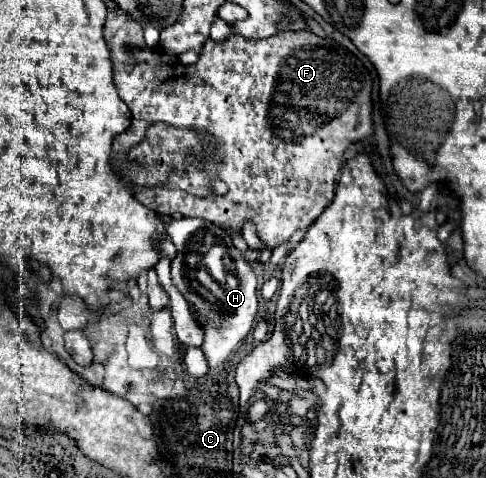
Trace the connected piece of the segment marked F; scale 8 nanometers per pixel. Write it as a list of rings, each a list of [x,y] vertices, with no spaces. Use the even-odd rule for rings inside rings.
[[[127,18],[127,22],[111,36],[109,50],[117,92],[129,106],[133,118],[127,132],[121,132],[121,136],[115,136],[113,140],[113,170],[141,204],[161,216],[173,216],[177,212],[183,216],[197,216],[237,234],[241,234],[243,224],[251,220],[263,242],[269,248],[275,248],[287,242],[297,230],[307,228],[331,204],[335,196],[335,180],[343,164],[343,152],[349,144],[373,134],[373,78],[369,70],[347,48],[329,36],[319,38],[309,28],[277,32],[277,36],[269,36],[269,40],[245,40],[243,36],[233,36],[231,28],[227,40],[215,42],[209,38],[205,42],[197,64],[183,66],[181,62],[160,62],[162,52],[159,56],[157,48],[145,46],[141,24]],[[159,120],[199,128],[219,138],[219,154],[223,160],[219,178],[229,186],[227,194],[201,198],[189,196],[179,188],[139,186],[129,180],[123,166],[131,164],[135,170],[145,168],[145,164],[129,160],[129,152],[145,138],[147,128]]]

